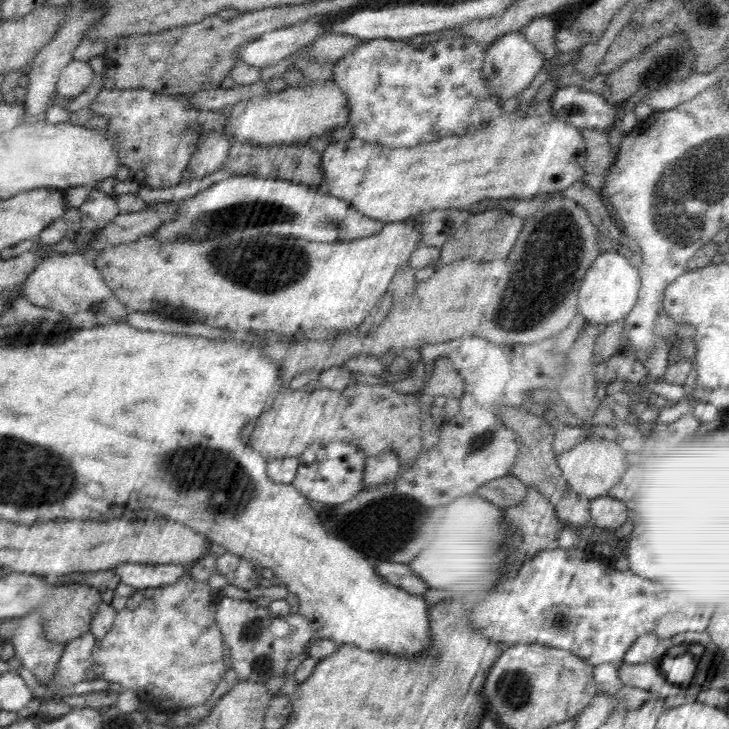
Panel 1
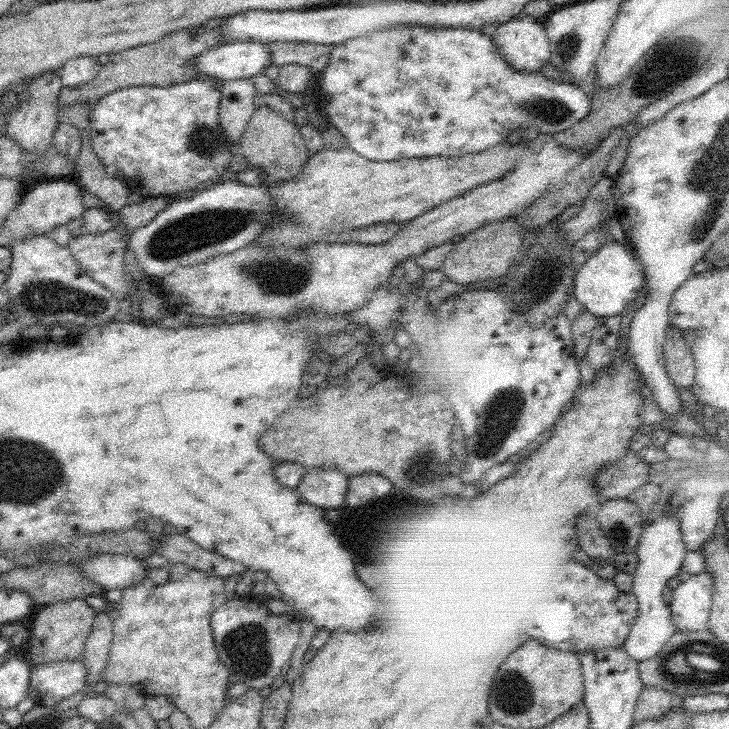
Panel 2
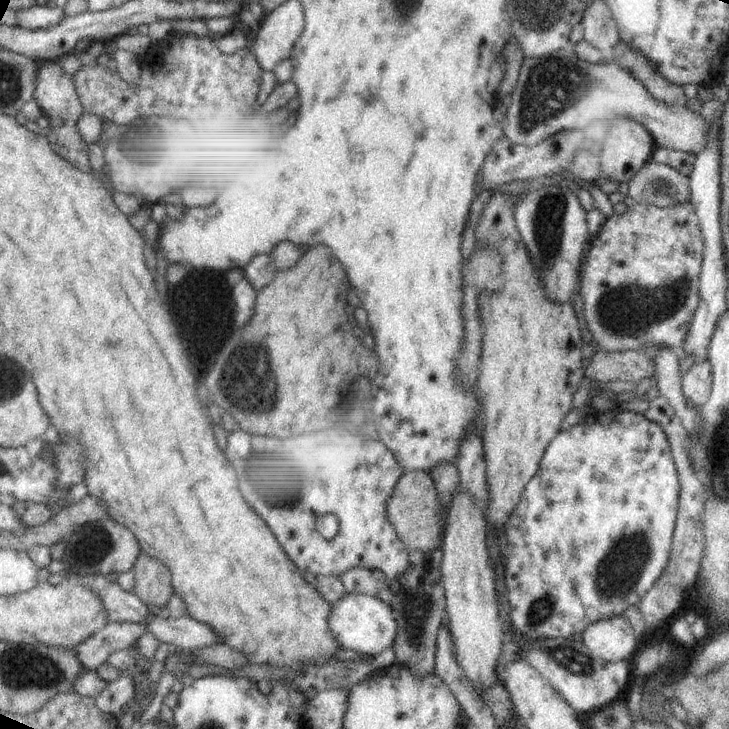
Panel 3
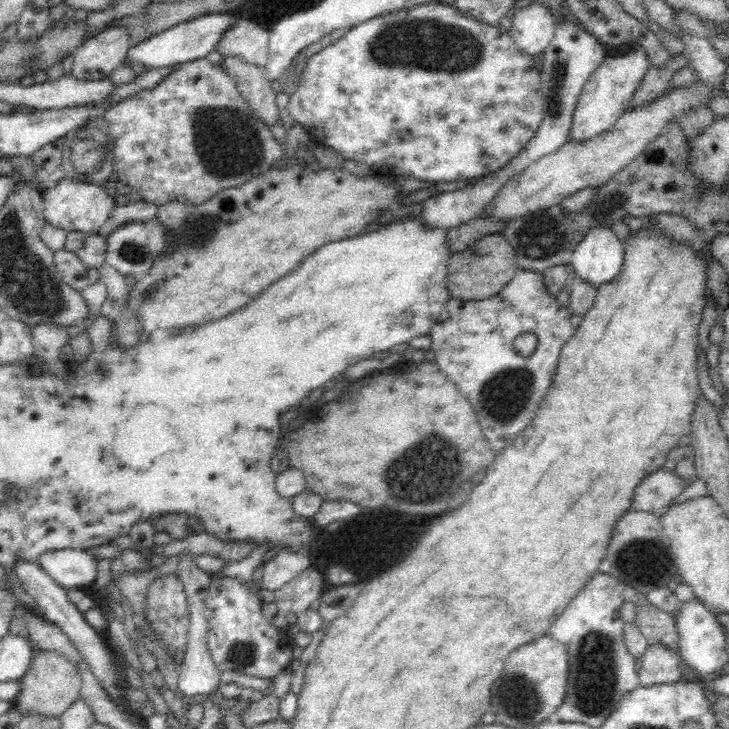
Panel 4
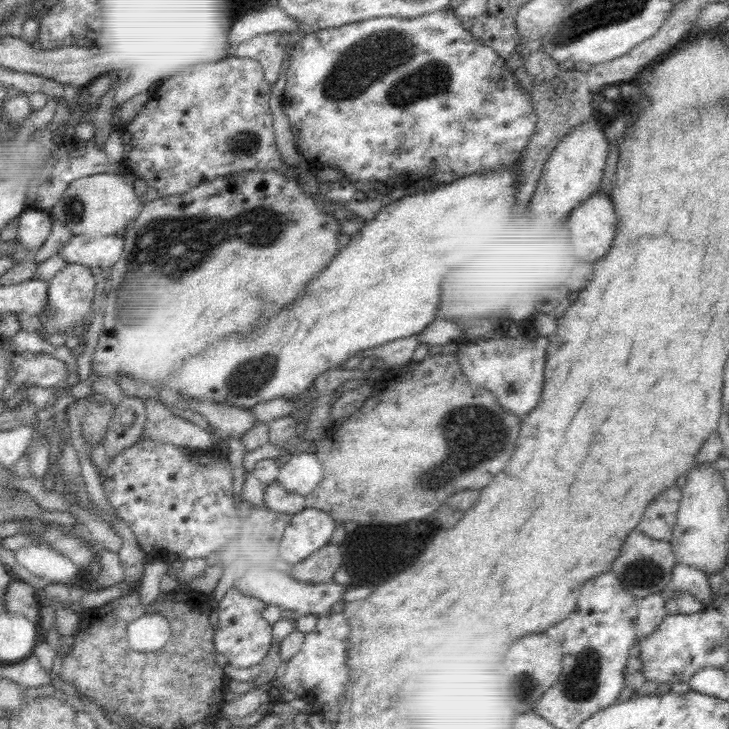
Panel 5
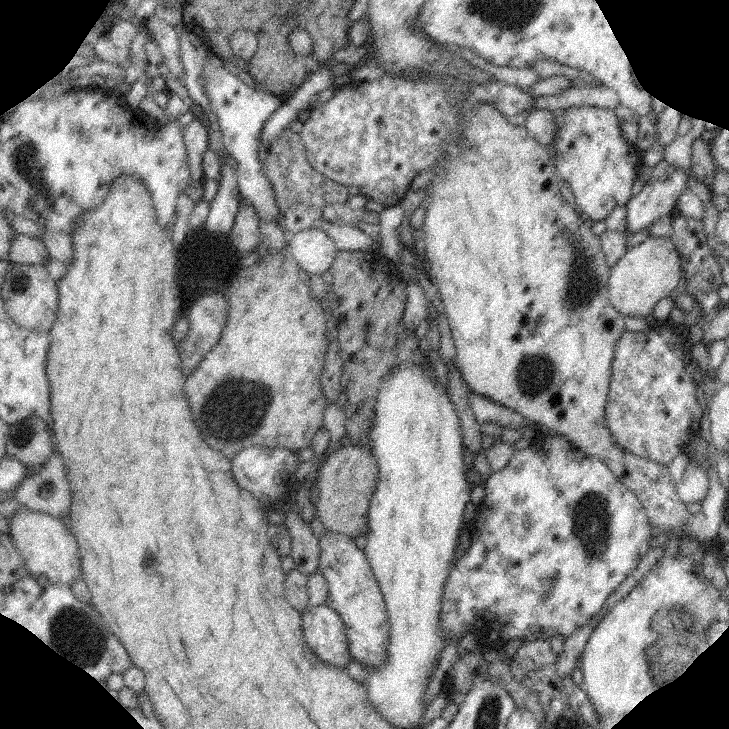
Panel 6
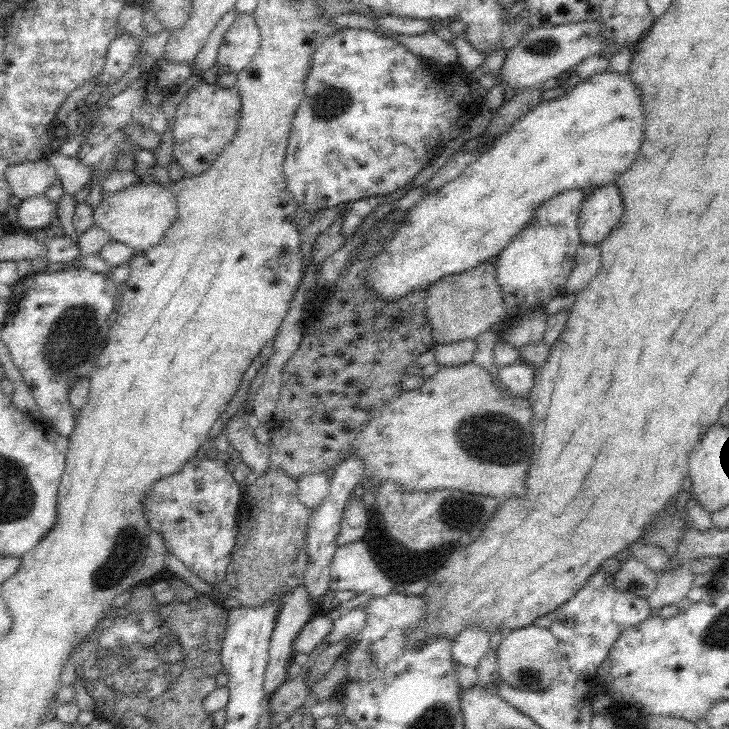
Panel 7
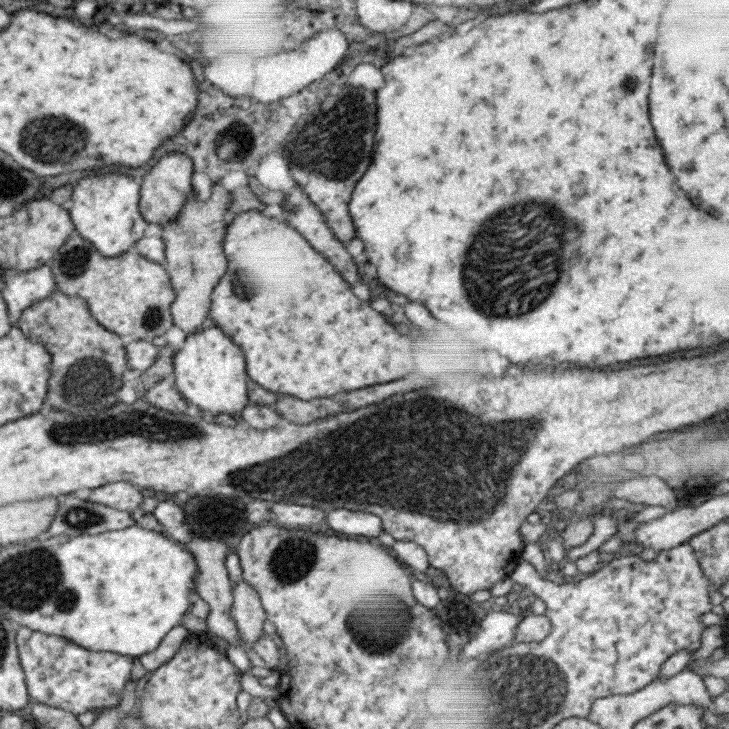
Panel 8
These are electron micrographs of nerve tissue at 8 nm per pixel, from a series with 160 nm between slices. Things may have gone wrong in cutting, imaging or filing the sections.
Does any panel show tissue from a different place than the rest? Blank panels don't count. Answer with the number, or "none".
8

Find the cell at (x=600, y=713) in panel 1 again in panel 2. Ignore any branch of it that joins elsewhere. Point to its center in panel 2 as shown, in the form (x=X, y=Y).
(x=577, y=721)

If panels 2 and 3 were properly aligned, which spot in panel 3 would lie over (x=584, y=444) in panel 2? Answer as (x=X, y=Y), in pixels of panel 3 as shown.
(x=208, y=538)

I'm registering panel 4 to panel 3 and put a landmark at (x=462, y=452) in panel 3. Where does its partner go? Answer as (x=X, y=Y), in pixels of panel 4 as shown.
(x=409, y=241)

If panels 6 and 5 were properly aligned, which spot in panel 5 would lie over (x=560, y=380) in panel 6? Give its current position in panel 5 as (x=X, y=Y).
(x=250, y=205)

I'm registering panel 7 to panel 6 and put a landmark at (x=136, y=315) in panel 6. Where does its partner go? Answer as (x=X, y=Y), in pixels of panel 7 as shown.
(x=474, y=571)

